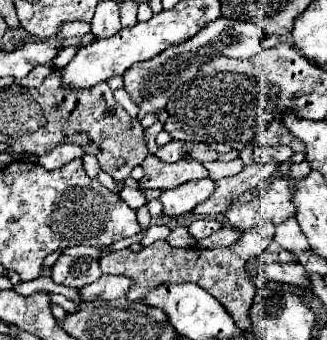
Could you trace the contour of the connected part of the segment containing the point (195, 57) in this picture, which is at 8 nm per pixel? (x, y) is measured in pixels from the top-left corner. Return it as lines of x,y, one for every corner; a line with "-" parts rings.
220,17
220,19
212,21
210,25
206,25
190,41
186,41
182,45
168,47
166,51
162,51
160,55
148,59
144,63
136,63
132,69
128,69
124,73
124,89
130,93
132,101
140,105
138,117
144,117
150,111
160,113
166,107
168,99
174,95
174,91
184,81
192,79
200,69
198,65
208,61
212,55
226,55
232,59
252,59
254,55
258,55
264,49
274,47
276,43
278,43
276,35
264,33
258,25
254,25
250,21
234,21
234,19

